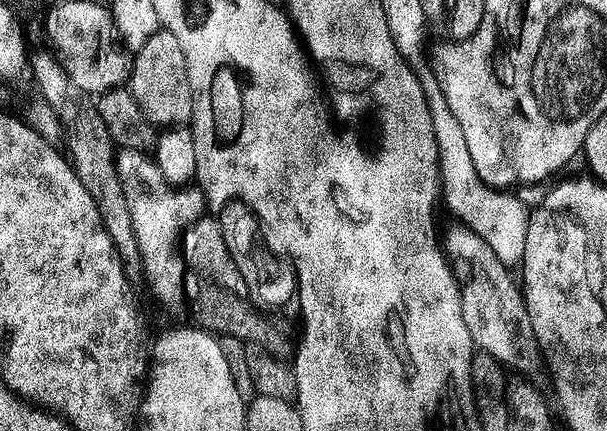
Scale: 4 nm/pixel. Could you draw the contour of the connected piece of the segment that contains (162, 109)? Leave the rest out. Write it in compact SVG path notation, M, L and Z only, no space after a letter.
M163 30L155 32L153 36L146 38L146 42L142 42L140 48L135 49L131 61L130 91L134 102L138 102L138 110L142 110L144 117L153 126L159 126L164 130L173 126L187 125L192 119L192 91L190 78L186 78L186 57L182 55L182 46L178 43L178 38Z

